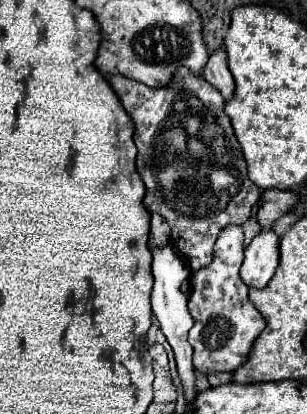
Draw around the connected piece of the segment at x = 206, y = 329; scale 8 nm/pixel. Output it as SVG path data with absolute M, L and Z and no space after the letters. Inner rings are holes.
M239 225L225 227L215 243L213 263L191 273L189 283L189 311L195 325L189 331L189 343L193 347L193 365L197 371L209 375L217 371L235 371L243 365L251 353L255 339L265 329L265 319L247 297L247 287L239 279L239 267L243 261L243 229Z

